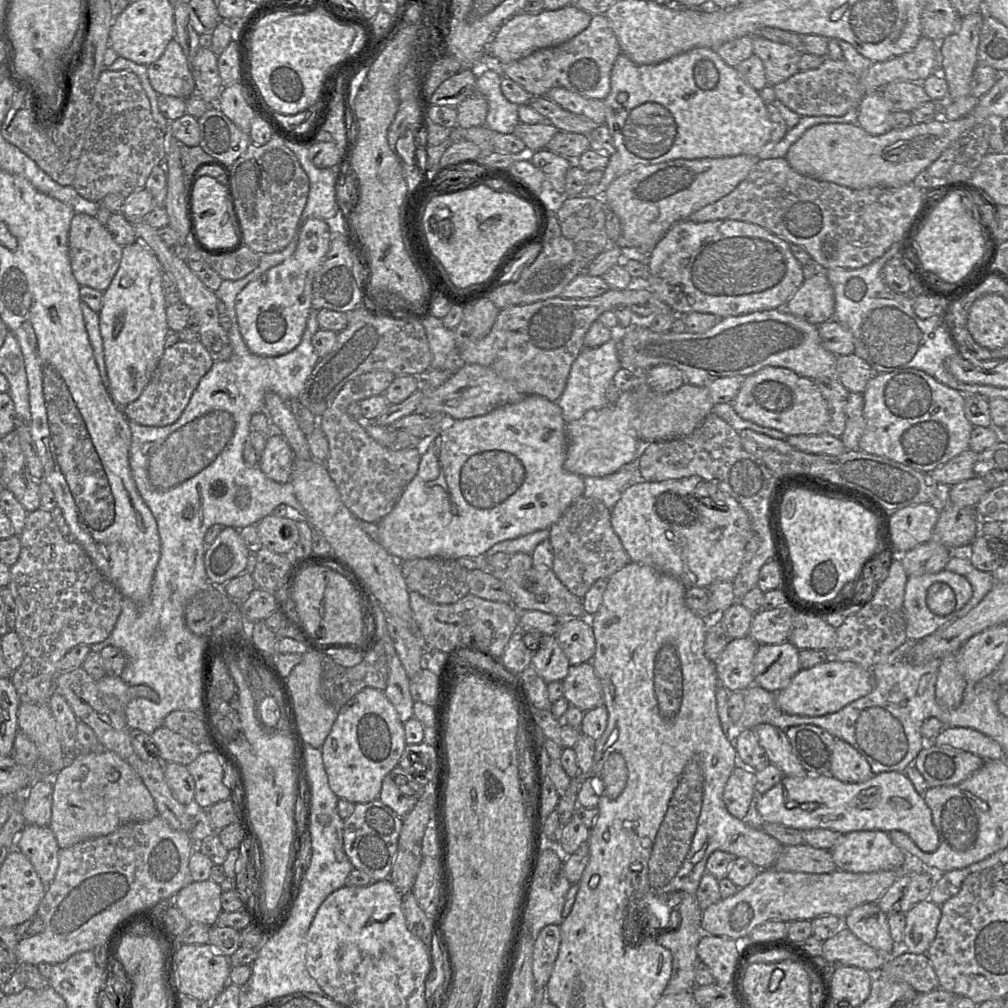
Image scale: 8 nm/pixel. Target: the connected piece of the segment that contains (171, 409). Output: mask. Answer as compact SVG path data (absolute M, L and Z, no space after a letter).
M178 341L165 348L147 386L140 396L121 407L129 420L147 426L166 426L174 423L188 404L201 378L210 370L213 359L201 341Z

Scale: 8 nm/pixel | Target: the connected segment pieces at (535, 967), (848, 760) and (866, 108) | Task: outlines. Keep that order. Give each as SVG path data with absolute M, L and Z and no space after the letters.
M547 925L538 934L533 949L532 973L536 987L546 987L561 944L560 927Z
M835 739L830 775L845 783L864 782L874 774L867 760L849 743Z
M881 90L866 94L858 107L858 124L871 135L881 135L891 129L890 109Z

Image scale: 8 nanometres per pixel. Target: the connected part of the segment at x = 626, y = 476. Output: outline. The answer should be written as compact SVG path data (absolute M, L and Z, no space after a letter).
M638 459L622 466L618 471L603 477L584 477L584 496L601 501L611 510L622 493L630 485L642 481L639 474Z

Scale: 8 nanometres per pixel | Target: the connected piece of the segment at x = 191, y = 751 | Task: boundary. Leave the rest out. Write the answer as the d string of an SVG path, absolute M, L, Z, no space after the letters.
M164 725L157 728L151 734L151 740L156 746L157 753L163 763L174 762L187 766L198 757L198 755L203 751L203 748L207 748L198 746L180 734L166 728Z

